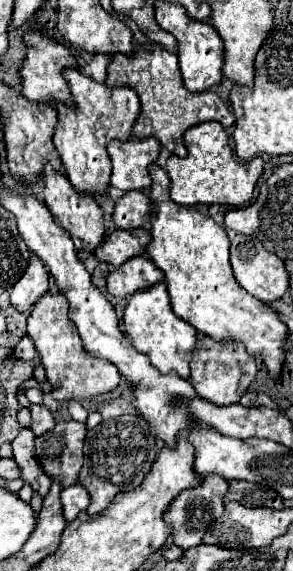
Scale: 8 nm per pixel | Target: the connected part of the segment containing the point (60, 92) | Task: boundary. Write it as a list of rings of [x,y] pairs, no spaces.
[[[28,32],[24,36],[24,44],[26,44],[28,54],[26,54],[22,68],[20,68],[22,94],[34,102],[46,102],[46,104],[62,102],[66,106],[74,106],[68,82],[64,78],[66,68],[76,68],[76,58],[70,54],[70,50],[64,44],[56,42],[54,38],[42,36],[40,32]]]

